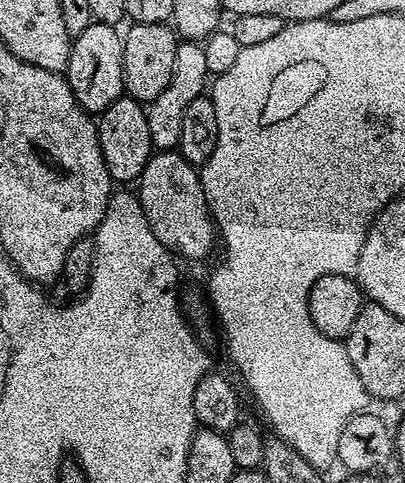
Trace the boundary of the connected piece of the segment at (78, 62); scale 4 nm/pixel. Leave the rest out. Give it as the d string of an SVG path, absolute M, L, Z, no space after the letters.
M93 21L86 31L82 31L82 35L73 40L66 76L68 86L74 91L80 106L89 115L103 113L110 103L124 93L124 43L121 30L114 25Z

